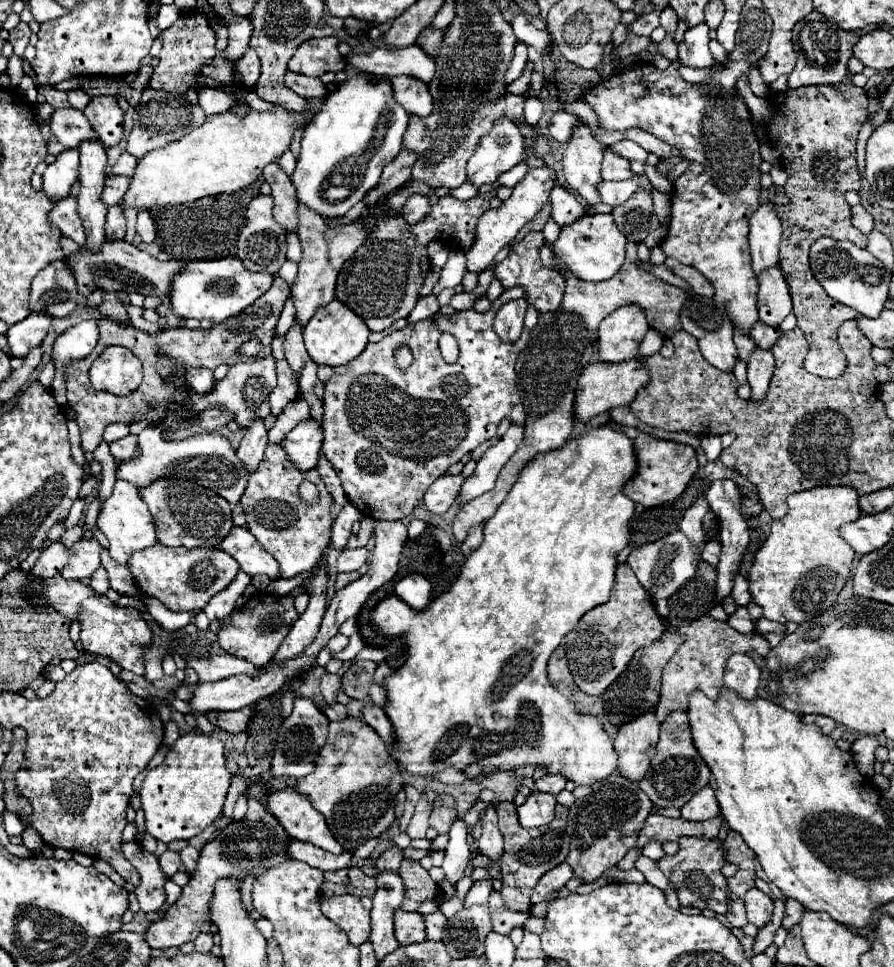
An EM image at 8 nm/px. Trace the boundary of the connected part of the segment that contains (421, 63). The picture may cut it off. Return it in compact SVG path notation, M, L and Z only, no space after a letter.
M409 45L399 51L373 49L371 53L351 53L347 61L365 73L385 75L385 77L409 75L409 77L421 79L427 85L435 75L433 59L425 55L417 45Z

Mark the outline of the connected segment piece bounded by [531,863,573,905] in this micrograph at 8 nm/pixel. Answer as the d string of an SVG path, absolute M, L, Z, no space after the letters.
M561 863L561 865L557 865L557 867L553 867L551 871L547 871L547 873L539 879L539 883L537 883L537 887L535 887L533 895L531 895L531 905L545 901L545 895L547 895L547 893L559 891L571 877L573 877L573 871L571 871L569 863Z

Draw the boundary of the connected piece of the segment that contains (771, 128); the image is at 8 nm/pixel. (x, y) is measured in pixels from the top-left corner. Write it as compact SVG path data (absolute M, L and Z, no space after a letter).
M849 73L839 85L811 85L787 89L785 101L775 107L775 117L765 127L765 133L781 153L781 165L789 179L785 193L791 203L777 207L783 223L783 241L779 249L779 265L789 283L797 325L809 341L805 369L817 377L839 377L845 371L845 355L837 345L837 329L843 321L857 317L857 311L835 303L825 289L813 281L809 269L809 247L819 237L847 239L859 247L867 247L867 237L851 225L851 207L841 193L861 189L861 177L855 161L855 143L861 125L867 119L869 97L865 89L853 85Z

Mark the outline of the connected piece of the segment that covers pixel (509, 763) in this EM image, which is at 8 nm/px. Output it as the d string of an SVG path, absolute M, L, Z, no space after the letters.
M601 425L597 429L591 429L585 437L581 435L579 439L573 439L569 445L565 445L561 449L539 455L535 461L531 461L521 471L521 475L519 475L517 483L513 485L513 489L509 491L507 499L499 505L497 513L485 523L485 539L483 539L481 547L475 549L467 557L467 561L461 567L461 575L445 593L435 597L431 601L431 605L427 605L423 611L415 611L413 607L409 607L405 601L401 601L395 595L383 599L371 611L373 625L383 635L399 637L407 645L405 663L397 671L393 671L389 677L385 677L385 681L381 683L381 687L387 693L387 705L383 707L383 711L387 713L389 721L393 723L393 735L395 735L395 743L391 745L389 755L407 773L431 779L437 771L443 771L443 767L439 767L443 763L453 765L459 771L465 771L467 765L471 765L471 763L479 763L481 767L491 767L491 769L499 769L499 771L515 771L519 767L533 765L533 767L543 767L549 775L563 775L567 781L573 781L575 785L593 785L597 781L603 781L603 779L619 773L617 753L613 749L611 737L603 729L603 723L595 715L583 715L581 711L577 711L575 705L571 705L569 699L565 695L561 695L549 683L547 661L549 661L549 655L561 643L561 639L577 625L577 621L589 609L593 609L601 603L607 603L607 599L609 599L609 591L611 591L611 585L615 579L617 555L629 541L629 519L633 517L635 503L623 495L623 485L633 477L635 467L637 467L637 461L635 461L635 451L633 451L631 439L625 437L623 433L611 429L609 425L607 427Z

